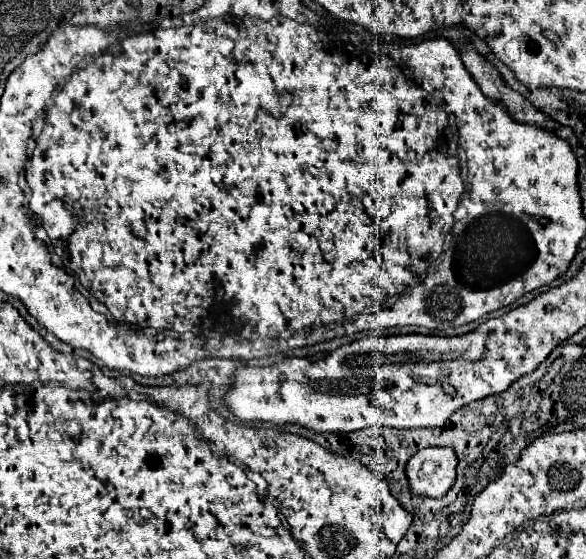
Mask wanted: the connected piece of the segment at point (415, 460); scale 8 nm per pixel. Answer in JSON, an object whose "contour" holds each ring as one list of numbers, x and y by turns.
{"contour":[[431,447,415,453,405,475,411,493,417,497,443,497,455,483,457,457,447,447]]}

